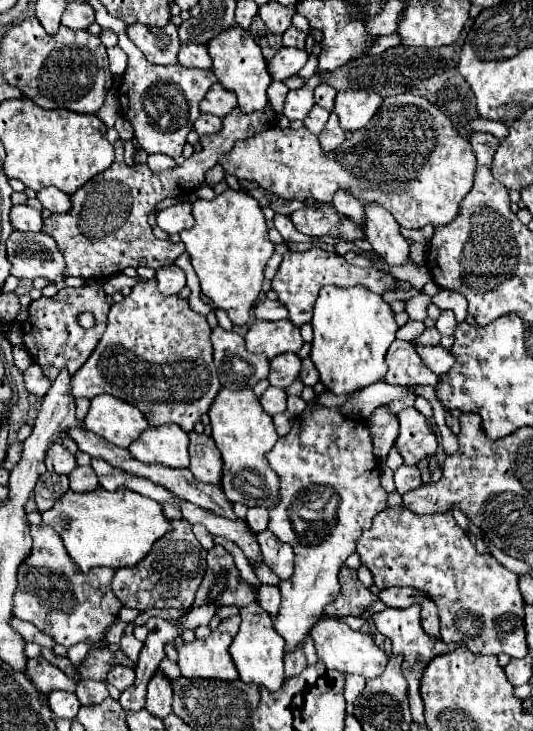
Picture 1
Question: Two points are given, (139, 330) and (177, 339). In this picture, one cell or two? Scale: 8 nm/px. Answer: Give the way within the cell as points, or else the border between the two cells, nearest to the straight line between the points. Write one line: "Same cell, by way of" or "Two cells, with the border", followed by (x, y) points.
Same cell, by way of (174, 334)

